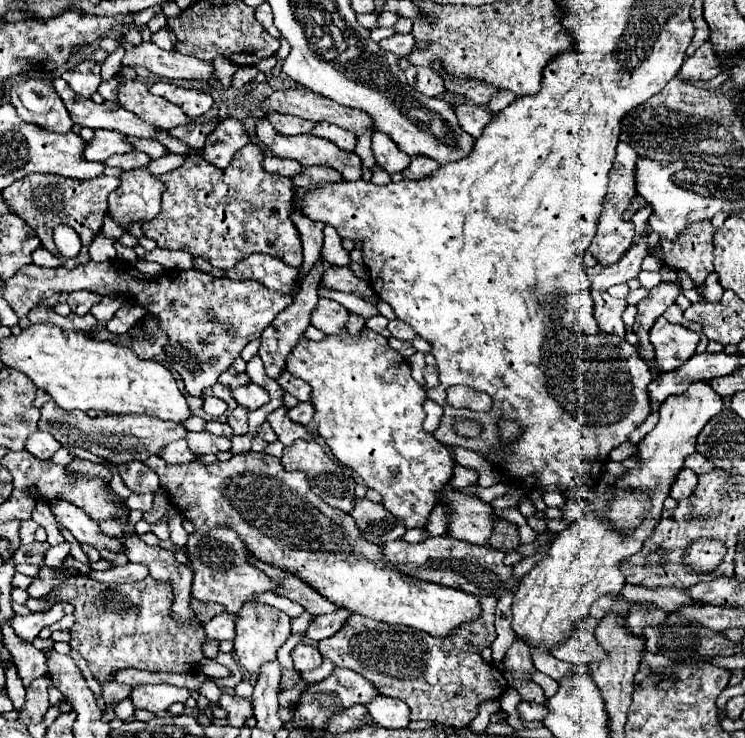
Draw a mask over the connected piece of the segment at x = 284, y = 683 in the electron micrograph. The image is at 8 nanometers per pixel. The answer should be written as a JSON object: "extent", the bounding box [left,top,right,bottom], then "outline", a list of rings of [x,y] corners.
{"extent":[281,669,301,691],"outline":[[[285,669],[283,677],[281,677],[281,691],[285,689],[293,689],[297,683],[301,681],[301,673],[295,669]]]}

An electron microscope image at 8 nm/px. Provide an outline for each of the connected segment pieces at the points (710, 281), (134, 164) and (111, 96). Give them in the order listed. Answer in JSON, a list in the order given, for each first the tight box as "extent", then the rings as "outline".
[{"extent":[701,273,723,303],"outline":[[[709,273],[709,275],[707,275],[707,279],[705,279],[701,291],[703,291],[703,297],[705,297],[709,303],[717,303],[717,301],[721,301],[723,287],[719,285],[719,279],[717,279],[715,273]]]},{"extent":[105,151,151,169],"outline":[[[133,151],[133,153],[127,153],[127,155],[115,155],[115,157],[109,157],[105,161],[107,167],[119,167],[119,169],[137,169],[137,167],[143,167],[151,161],[149,155],[145,153],[139,153],[139,151]]]},{"extent":[99,77,117,101],"outline":[[[111,77],[107,81],[101,81],[99,85],[99,93],[105,101],[117,101],[117,77]]]}]

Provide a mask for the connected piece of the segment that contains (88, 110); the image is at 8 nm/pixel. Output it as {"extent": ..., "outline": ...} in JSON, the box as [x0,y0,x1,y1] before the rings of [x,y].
{"extent":[53,79,159,137],"outline":[[[53,79],[53,87],[59,93],[59,97],[63,99],[71,119],[75,123],[79,123],[81,127],[111,129],[111,131],[119,131],[123,135],[133,135],[133,137],[153,137],[159,131],[123,107],[97,105],[91,99],[79,97],[77,93],[73,93],[73,89],[63,79]]]}

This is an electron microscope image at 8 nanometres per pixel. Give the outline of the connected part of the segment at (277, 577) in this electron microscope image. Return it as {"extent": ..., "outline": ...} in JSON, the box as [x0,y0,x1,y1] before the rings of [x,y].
{"extent":[259,561,339,615],"outline":[[[259,561],[259,569],[263,569],[263,573],[267,573],[267,577],[271,577],[271,581],[279,581],[279,589],[275,589],[275,593],[279,597],[287,597],[287,599],[299,603],[311,615],[323,615],[323,613],[331,613],[331,611],[339,609],[335,603],[331,603],[325,597],[321,597],[319,593],[315,593],[315,589],[311,589],[297,577],[283,573],[281,569],[261,563],[261,561]]]}

